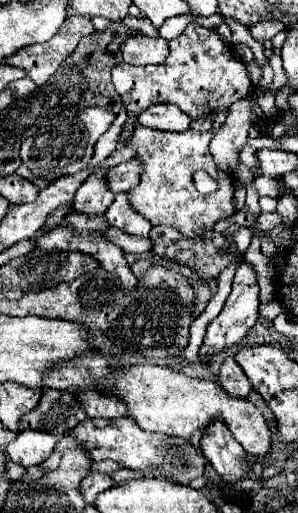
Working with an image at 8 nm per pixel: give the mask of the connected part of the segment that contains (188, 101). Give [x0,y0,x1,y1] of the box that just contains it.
[112,21,252,139]

